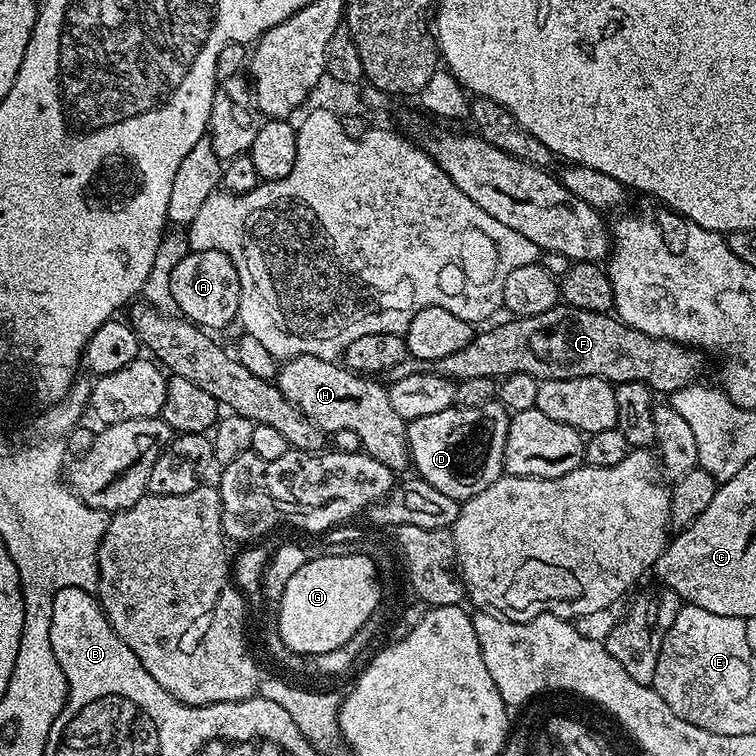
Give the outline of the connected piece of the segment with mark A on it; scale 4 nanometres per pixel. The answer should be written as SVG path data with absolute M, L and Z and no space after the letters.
M222 250L189 251L174 268L170 277L170 293L176 303L175 311L205 330L224 328L240 314L238 270Z

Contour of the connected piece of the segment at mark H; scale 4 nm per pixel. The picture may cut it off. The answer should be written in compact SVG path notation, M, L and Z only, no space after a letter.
M294 356L285 359L279 365L279 371L274 383L280 388L286 399L293 404L325 434L331 434L338 430L354 430L360 439L360 447L368 455L378 458L382 466L386 466L394 474L400 474L405 467L409 467L408 458L408 425L405 420L390 406L387 387L376 378L362 376L358 372L352 372L345 368L343 363L323 360L317 356Z

